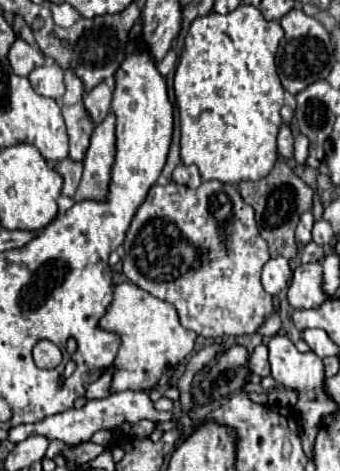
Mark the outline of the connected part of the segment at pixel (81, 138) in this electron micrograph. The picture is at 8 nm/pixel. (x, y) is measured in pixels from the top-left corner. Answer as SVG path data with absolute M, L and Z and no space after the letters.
M64 69L64 83L66 83L66 93L60 99L60 109L62 117L68 127L68 137L70 137L70 159L72 161L84 161L84 155L90 145L90 135L96 127L96 123L88 117L82 97L84 97L84 85L82 81L74 75L74 71Z

